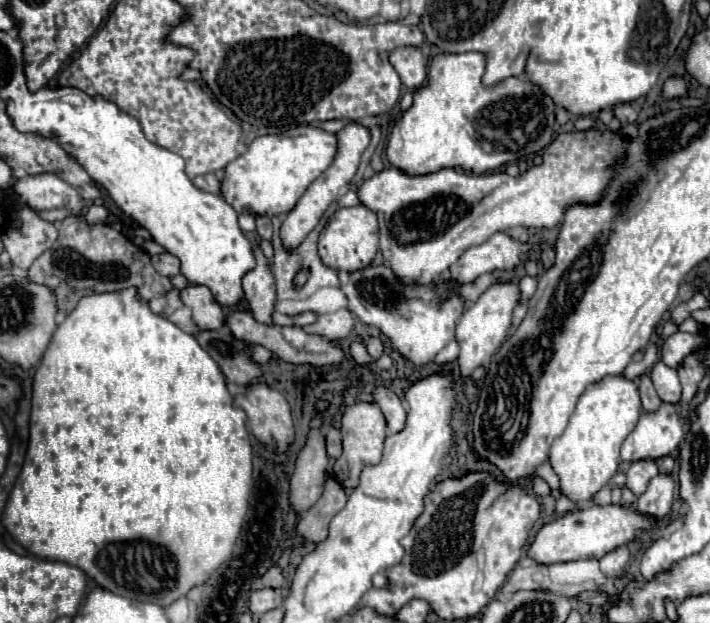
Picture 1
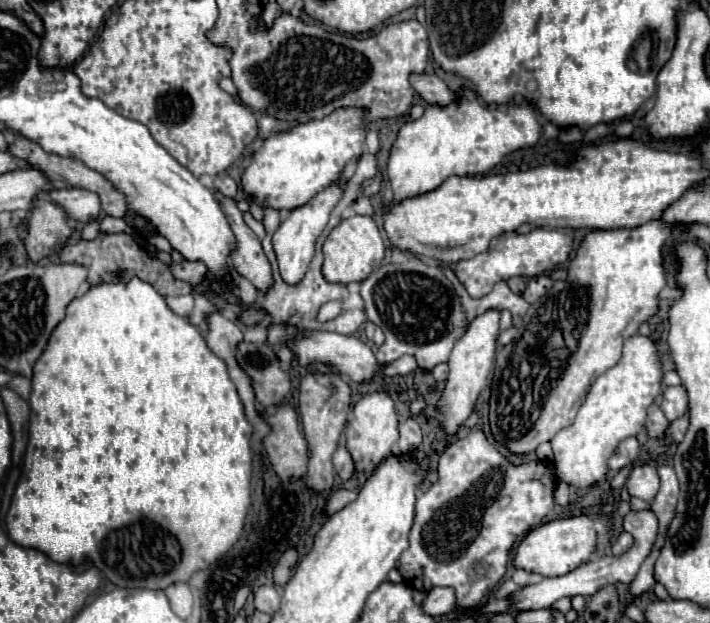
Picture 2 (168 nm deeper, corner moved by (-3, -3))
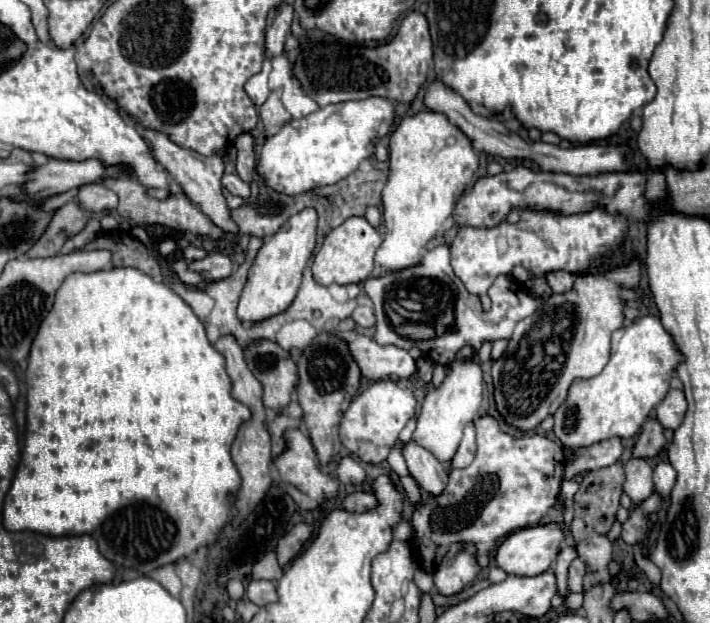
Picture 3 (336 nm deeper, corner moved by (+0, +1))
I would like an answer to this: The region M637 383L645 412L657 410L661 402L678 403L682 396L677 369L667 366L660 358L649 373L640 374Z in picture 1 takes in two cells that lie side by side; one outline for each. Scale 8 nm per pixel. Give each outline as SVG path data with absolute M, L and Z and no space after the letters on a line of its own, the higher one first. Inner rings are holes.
M659 358L649 375L662 402L678 403L680 401L682 386L677 369L667 366Z
M649 373L640 374L637 383L642 403L642 411L653 412L657 410L662 401L659 399L659 395L655 390Z

